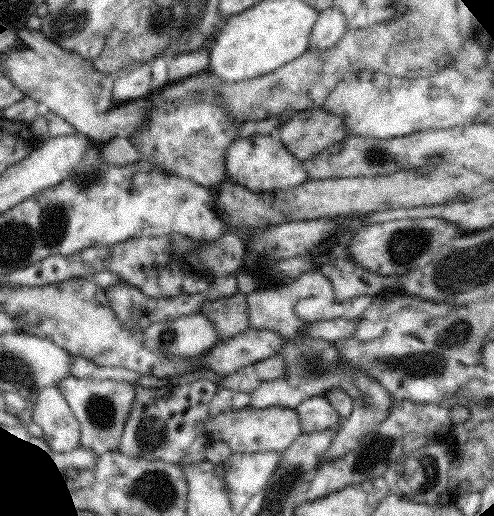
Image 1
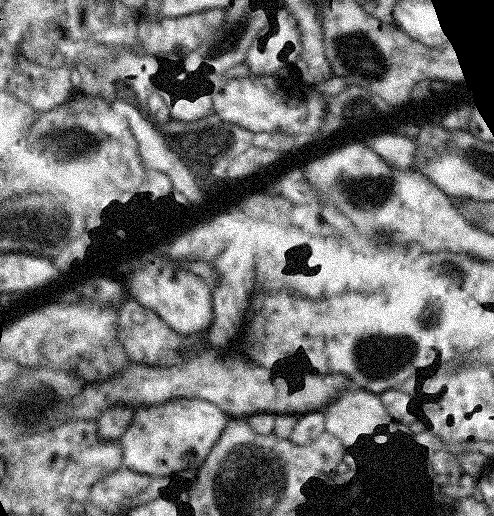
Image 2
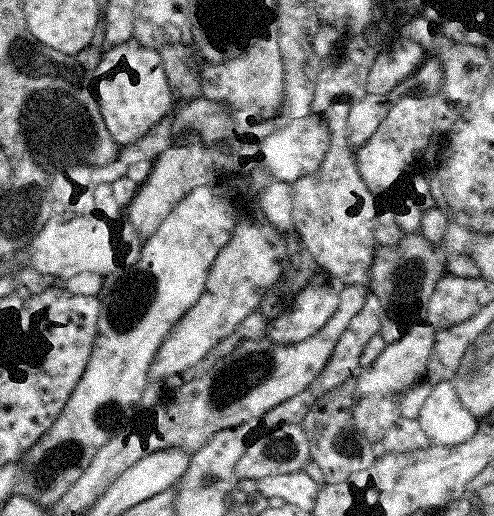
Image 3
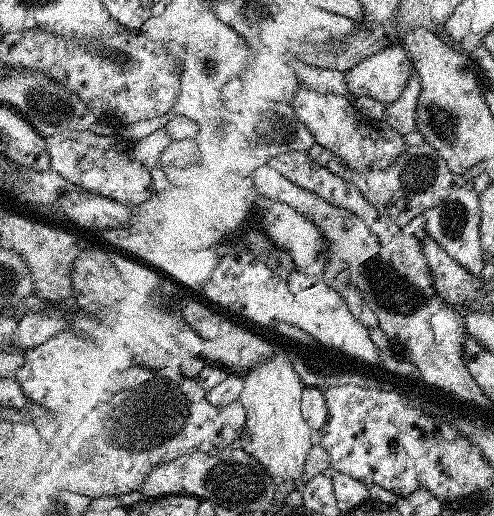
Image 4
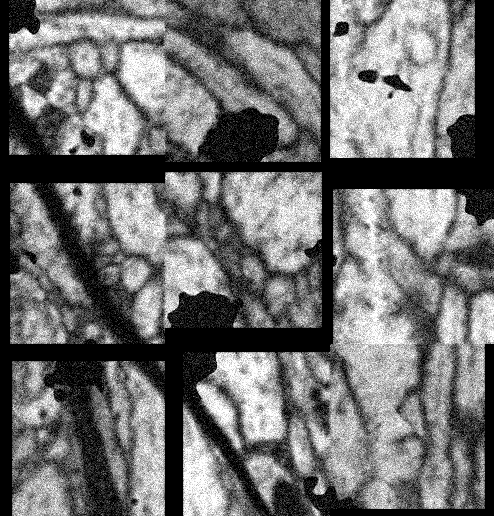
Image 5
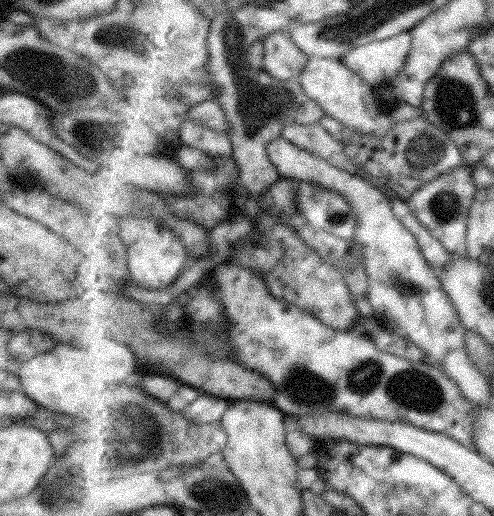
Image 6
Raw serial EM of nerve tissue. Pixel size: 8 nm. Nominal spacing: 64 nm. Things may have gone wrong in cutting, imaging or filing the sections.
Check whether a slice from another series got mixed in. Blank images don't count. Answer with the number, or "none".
5

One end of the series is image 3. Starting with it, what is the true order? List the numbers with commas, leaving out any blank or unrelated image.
3, 4, 2, 6, 1

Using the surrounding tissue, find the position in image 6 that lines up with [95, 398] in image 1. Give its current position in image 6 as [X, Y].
[442, 216]

